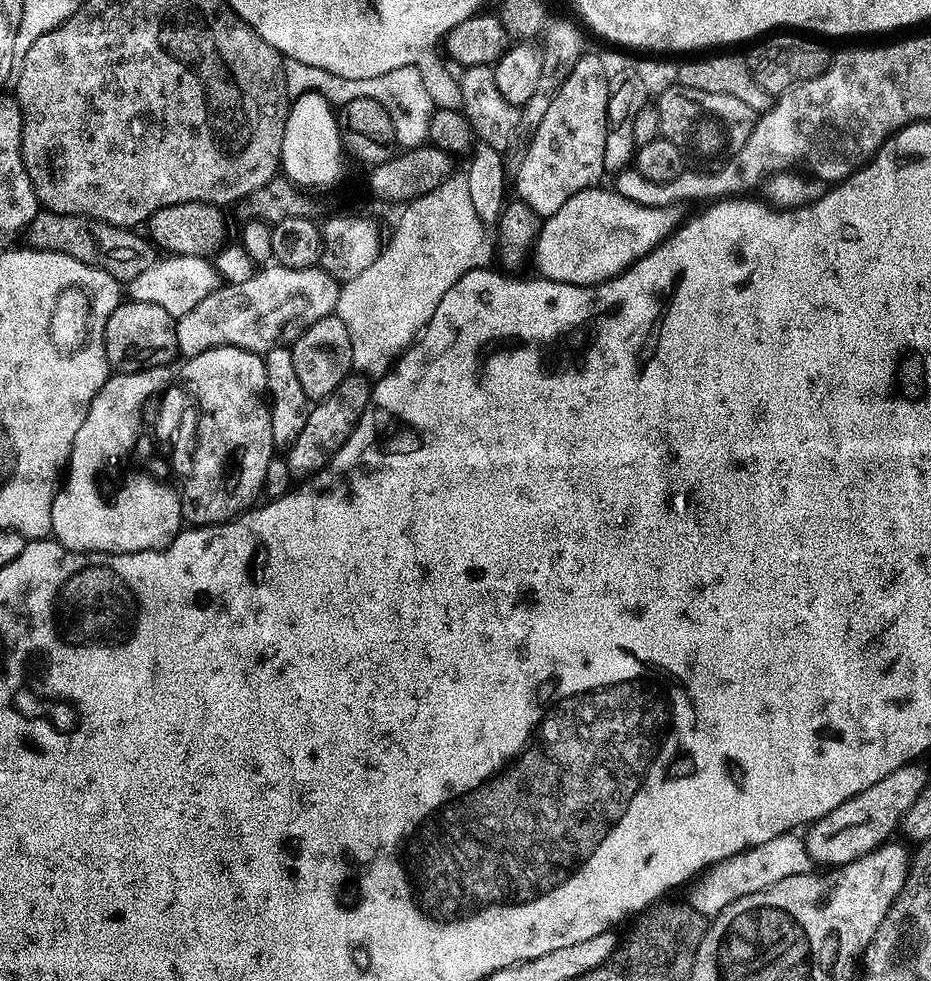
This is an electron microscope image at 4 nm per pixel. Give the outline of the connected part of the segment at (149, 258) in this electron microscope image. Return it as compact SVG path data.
M41 210L26 234L27 243L33 248L41 248L47 252L70 254L70 258L78 258L78 262L86 262L95 268L106 270L106 274L115 280L127 282L138 278L145 270L150 270L158 261L158 249L147 235L131 228L119 228L101 220L89 220L86 216L74 214L58 214Z

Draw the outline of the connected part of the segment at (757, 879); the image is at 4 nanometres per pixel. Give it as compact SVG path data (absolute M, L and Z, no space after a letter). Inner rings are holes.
M787 832L778 838L770 838L770 842L762 842L762 846L748 848L737 856L732 856L730 860L724 860L708 874L709 882L699 886L695 911L715 918L746 894L758 894L758 890L767 890L774 886L774 882L782 882L782 878L813 871L814 861L808 852L808 845L798 837L799 835Z

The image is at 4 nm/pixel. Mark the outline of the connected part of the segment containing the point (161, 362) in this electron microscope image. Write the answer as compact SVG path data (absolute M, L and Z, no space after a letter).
M125 299L114 310L114 314L110 314L110 322L106 322L104 345L106 346L109 369L116 372L141 372L158 366L171 365L172 359L177 359L180 351L176 337L176 321L177 317L166 314L166 310L162 310L162 306L153 306L150 302Z

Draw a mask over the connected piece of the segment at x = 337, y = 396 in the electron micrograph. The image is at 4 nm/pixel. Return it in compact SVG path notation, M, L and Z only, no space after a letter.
M349 374L329 396L317 399L316 405L311 405L306 422L302 426L302 434L292 441L287 449L286 463L293 473L300 478L307 478L313 472L320 472L342 450L346 438L358 426L362 414L369 411L374 400L374 384L368 381L364 374Z

